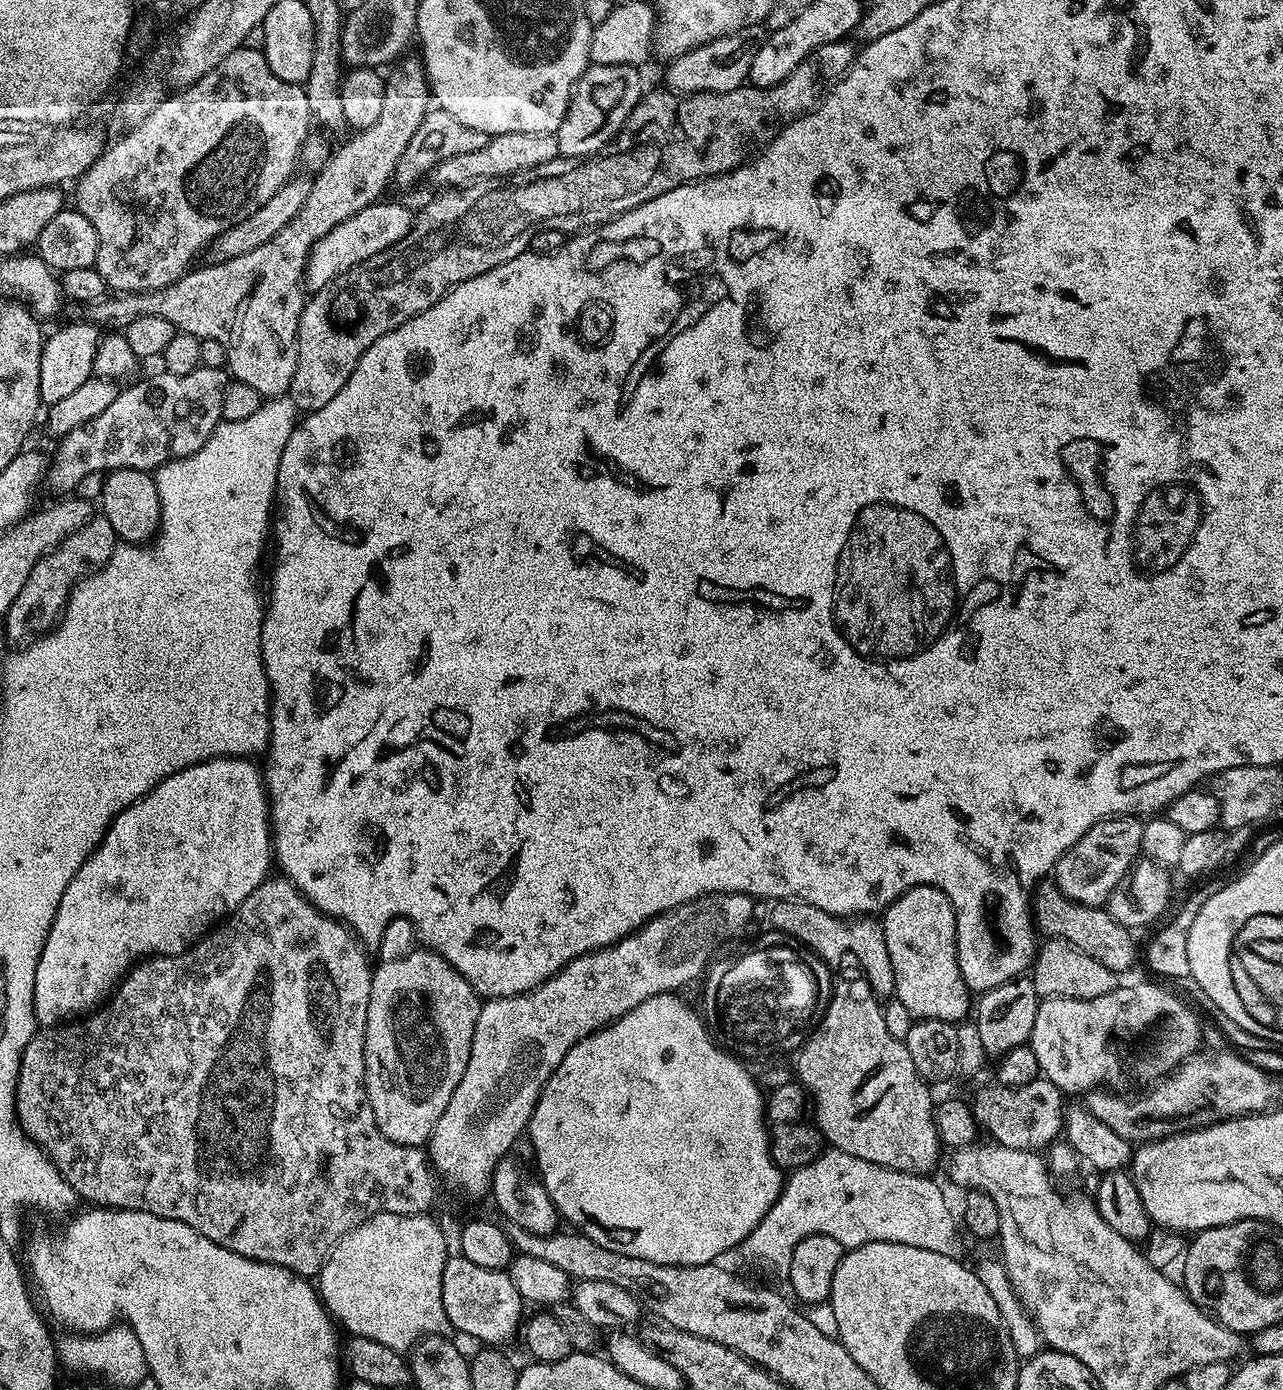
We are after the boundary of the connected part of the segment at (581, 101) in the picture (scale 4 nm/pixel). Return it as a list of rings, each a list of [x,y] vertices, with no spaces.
[[[592,64],[584,71],[572,92],[572,101],[566,110],[566,118],[562,118],[562,126],[554,133],[561,157],[591,158],[603,153],[612,144],[623,131],[628,116],[646,92],[646,87],[640,81],[640,72],[639,67],[631,64],[615,64],[614,66]]]

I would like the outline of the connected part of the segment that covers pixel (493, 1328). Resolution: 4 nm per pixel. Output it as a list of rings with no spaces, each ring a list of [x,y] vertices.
[[[459,1254],[445,1262],[442,1273],[442,1303],[451,1327],[456,1332],[465,1332],[466,1335],[481,1340],[479,1343],[484,1346],[504,1346],[515,1332],[517,1335],[522,1324],[520,1311],[526,1308],[518,1290],[514,1290],[514,1282],[507,1271],[474,1266],[474,1262]]]

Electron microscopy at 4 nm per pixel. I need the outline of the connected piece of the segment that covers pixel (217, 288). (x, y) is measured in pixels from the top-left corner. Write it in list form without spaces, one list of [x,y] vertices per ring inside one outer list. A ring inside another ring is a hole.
[[[423,59],[403,60],[391,69],[392,73],[387,73],[382,111],[374,121],[374,126],[353,131],[352,137],[337,152],[335,149],[329,155],[328,163],[315,173],[305,205],[278,234],[274,234],[268,242],[248,254],[238,254],[238,258],[230,258],[221,264],[208,264],[204,268],[190,270],[181,280],[175,280],[165,288],[155,288],[153,292],[116,294],[111,297],[113,300],[97,300],[96,303],[87,305],[87,319],[104,330],[123,330],[130,322],[134,322],[134,318],[166,318],[166,322],[173,324],[177,332],[194,334],[199,340],[222,342],[222,346],[228,350],[226,368],[233,381],[245,383],[262,398],[285,395],[291,386],[291,379],[294,378],[295,367],[298,366],[296,339],[299,316],[303,312],[306,299],[304,268],[308,265],[308,255],[323,236],[334,230],[334,226],[346,222],[348,218],[366,210],[366,206],[377,203],[383,197],[380,195],[387,190],[388,180],[390,184],[395,177],[396,164],[402,158],[406,146],[410,146],[410,138],[414,138],[414,133],[418,126],[422,126],[430,110],[430,89]]]

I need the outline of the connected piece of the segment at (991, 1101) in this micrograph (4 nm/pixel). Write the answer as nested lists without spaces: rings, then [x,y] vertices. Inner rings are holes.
[[[1037,1078],[1017,1088],[995,1087],[982,1089],[970,1100],[977,1125],[981,1129],[988,1128],[992,1135],[989,1137],[995,1143],[1014,1150],[1044,1150],[1048,1145],[1057,1143],[1064,1130],[1066,1100],[1054,1082]]]

